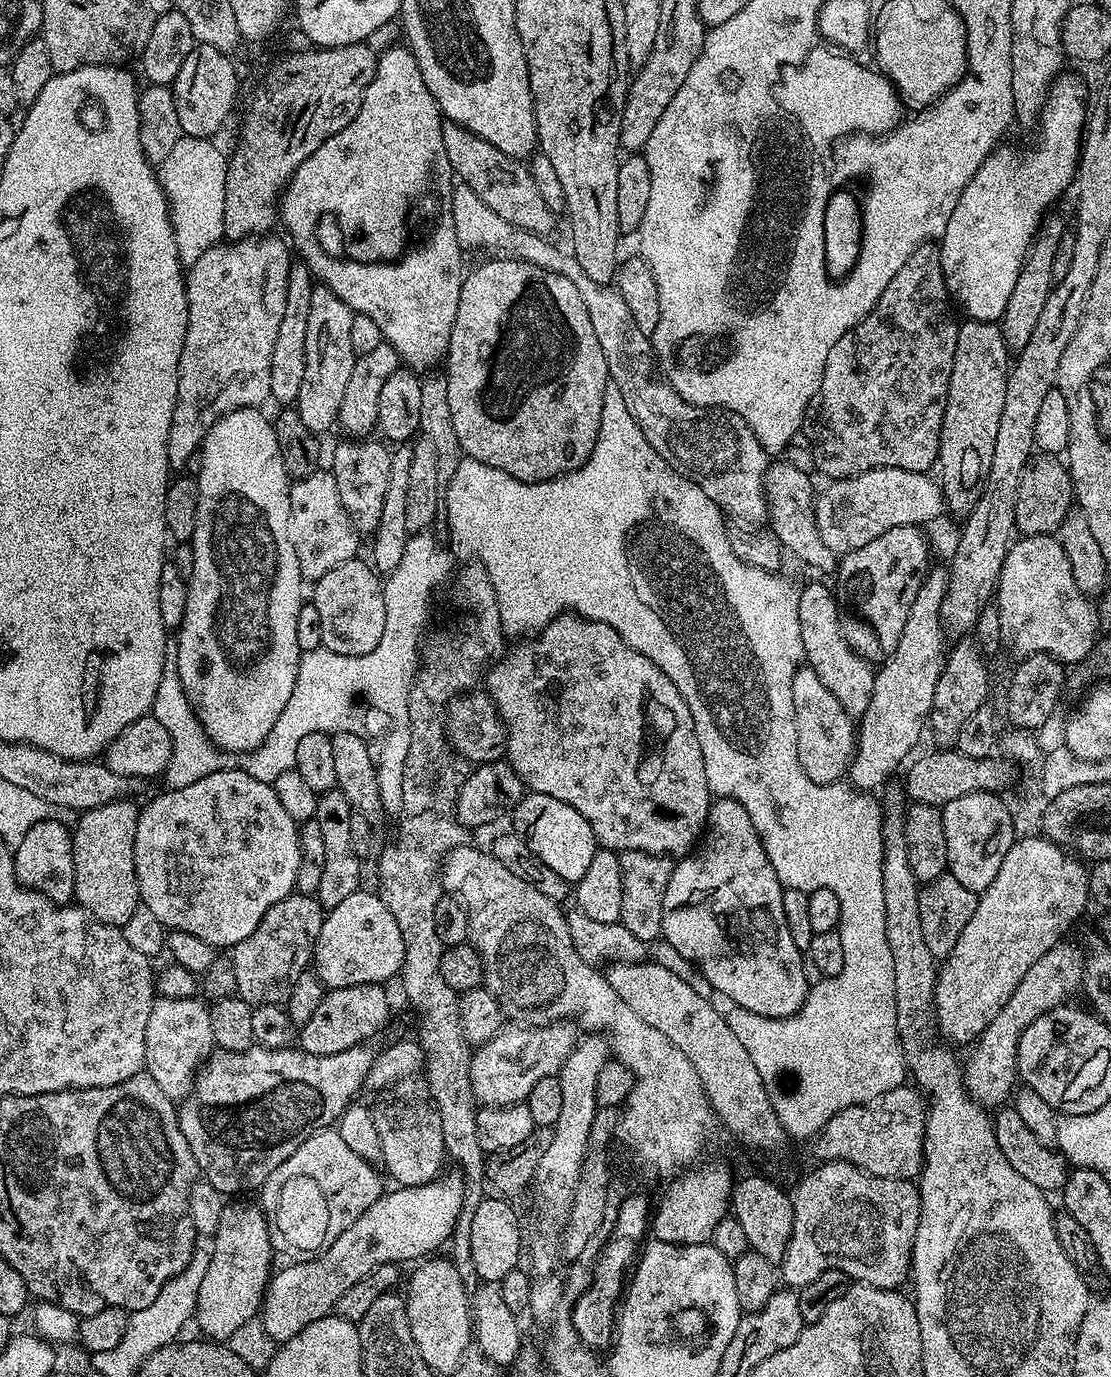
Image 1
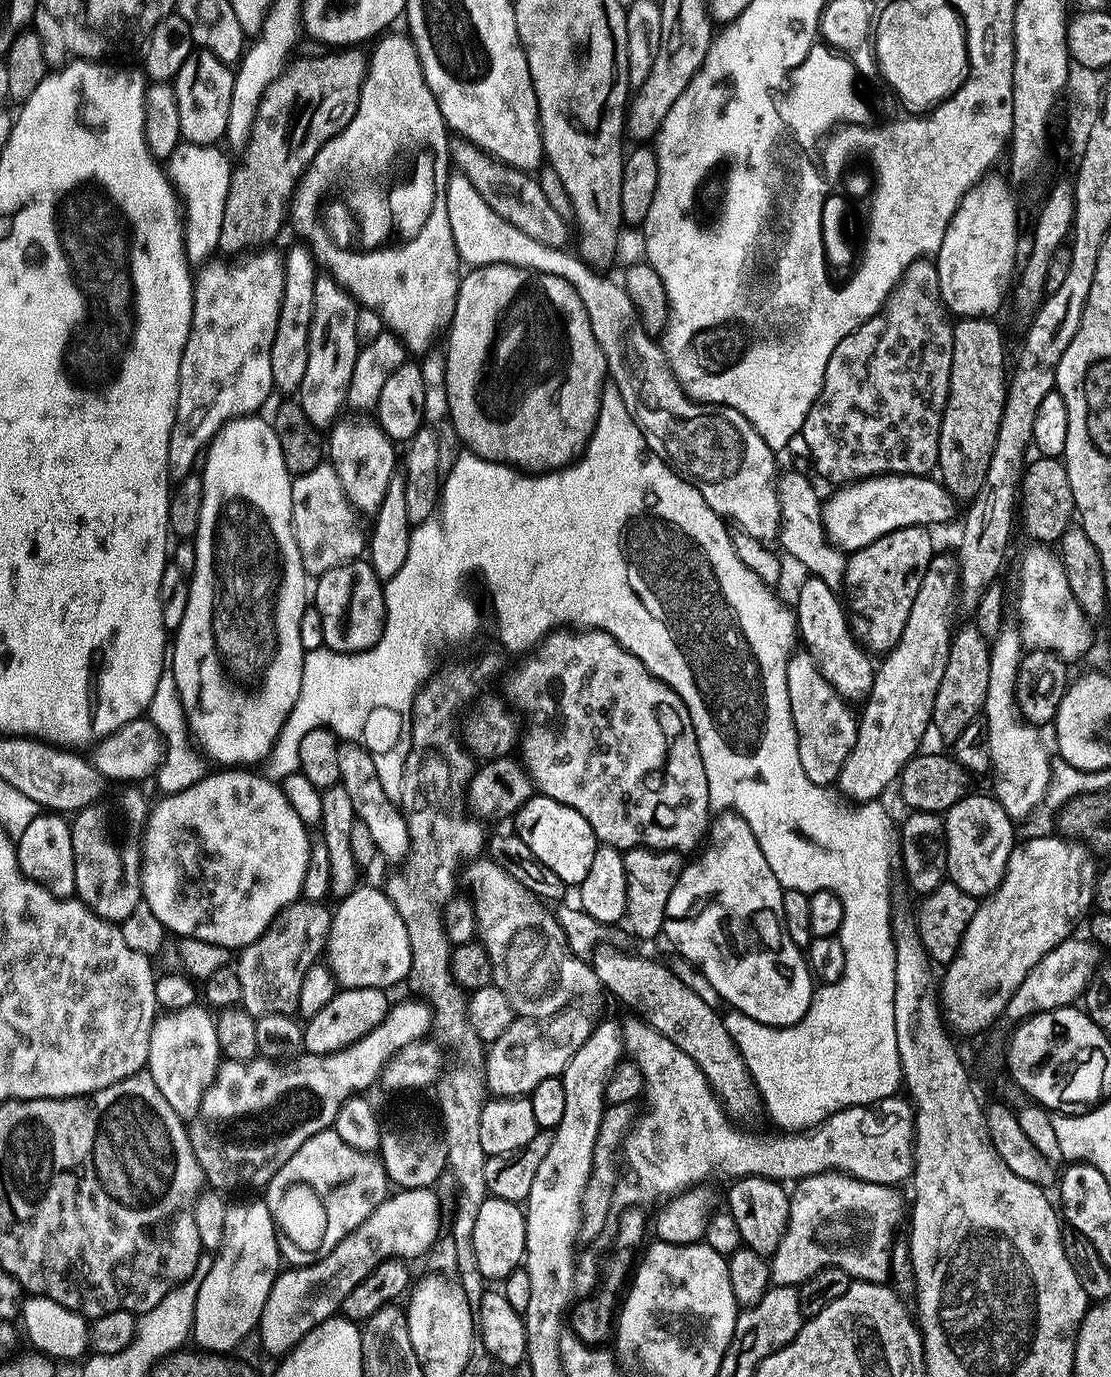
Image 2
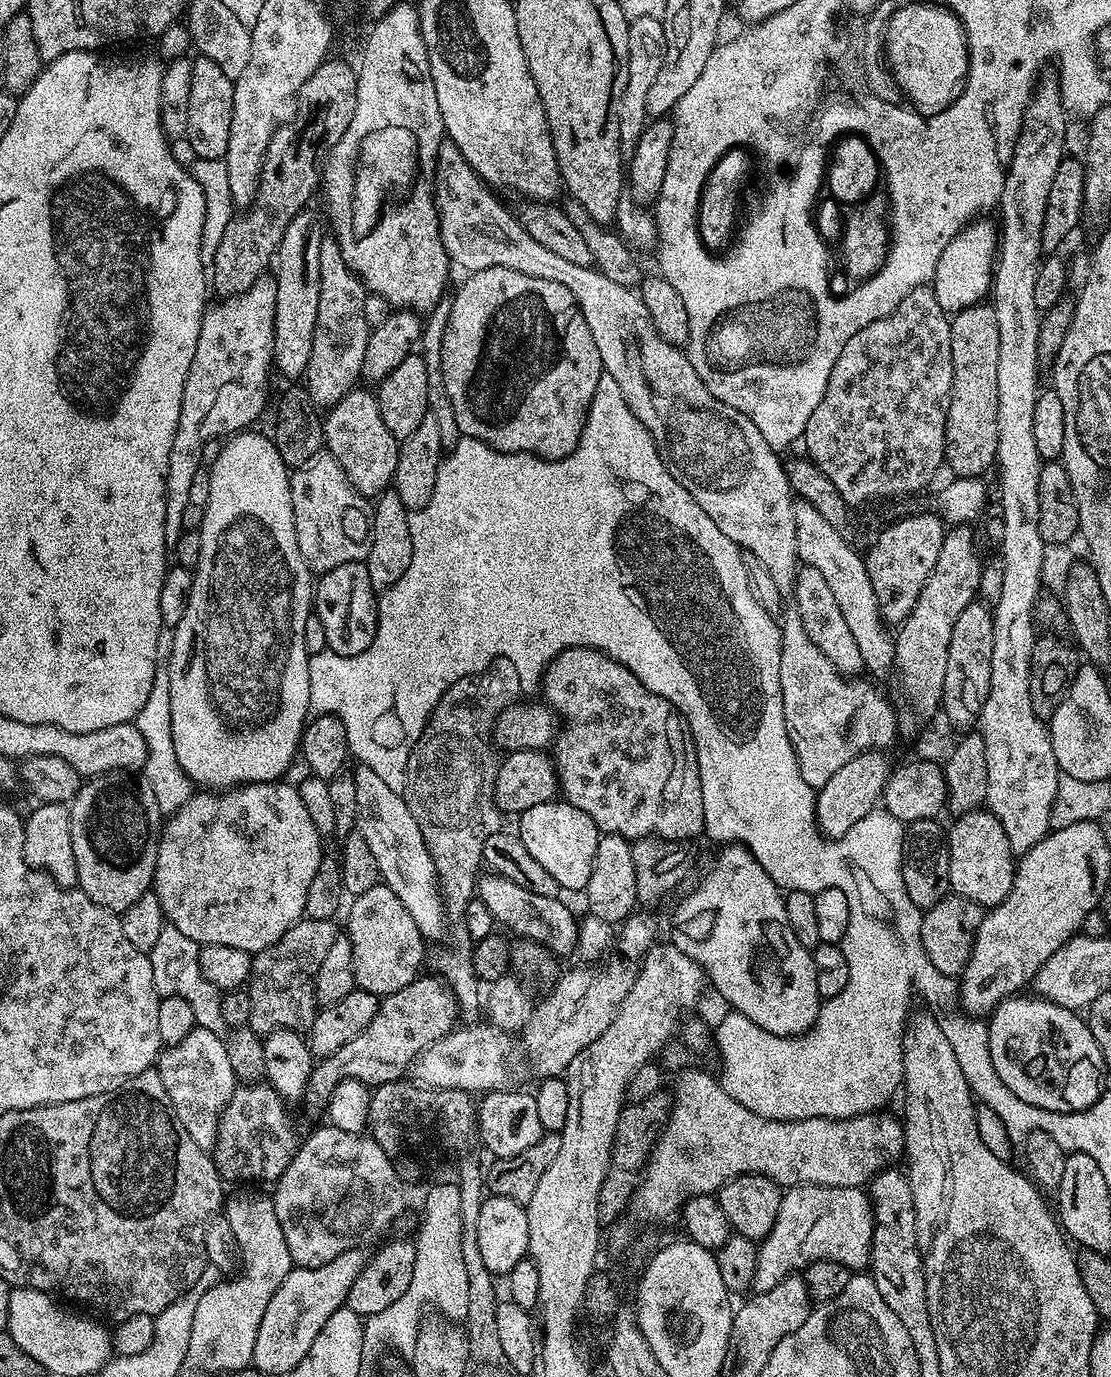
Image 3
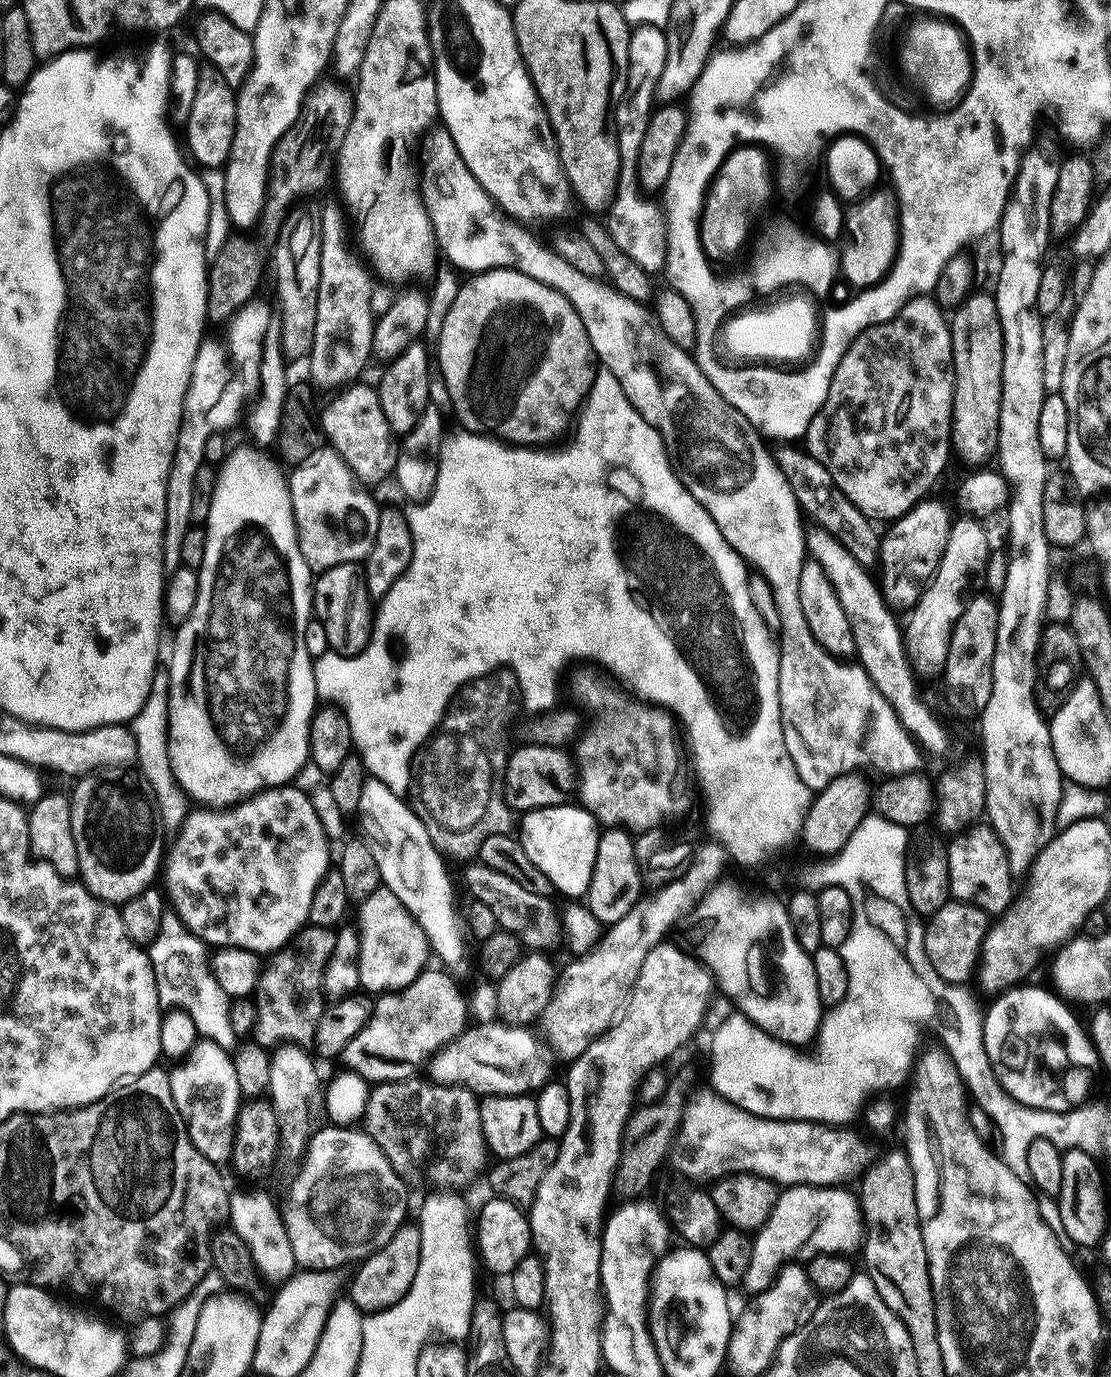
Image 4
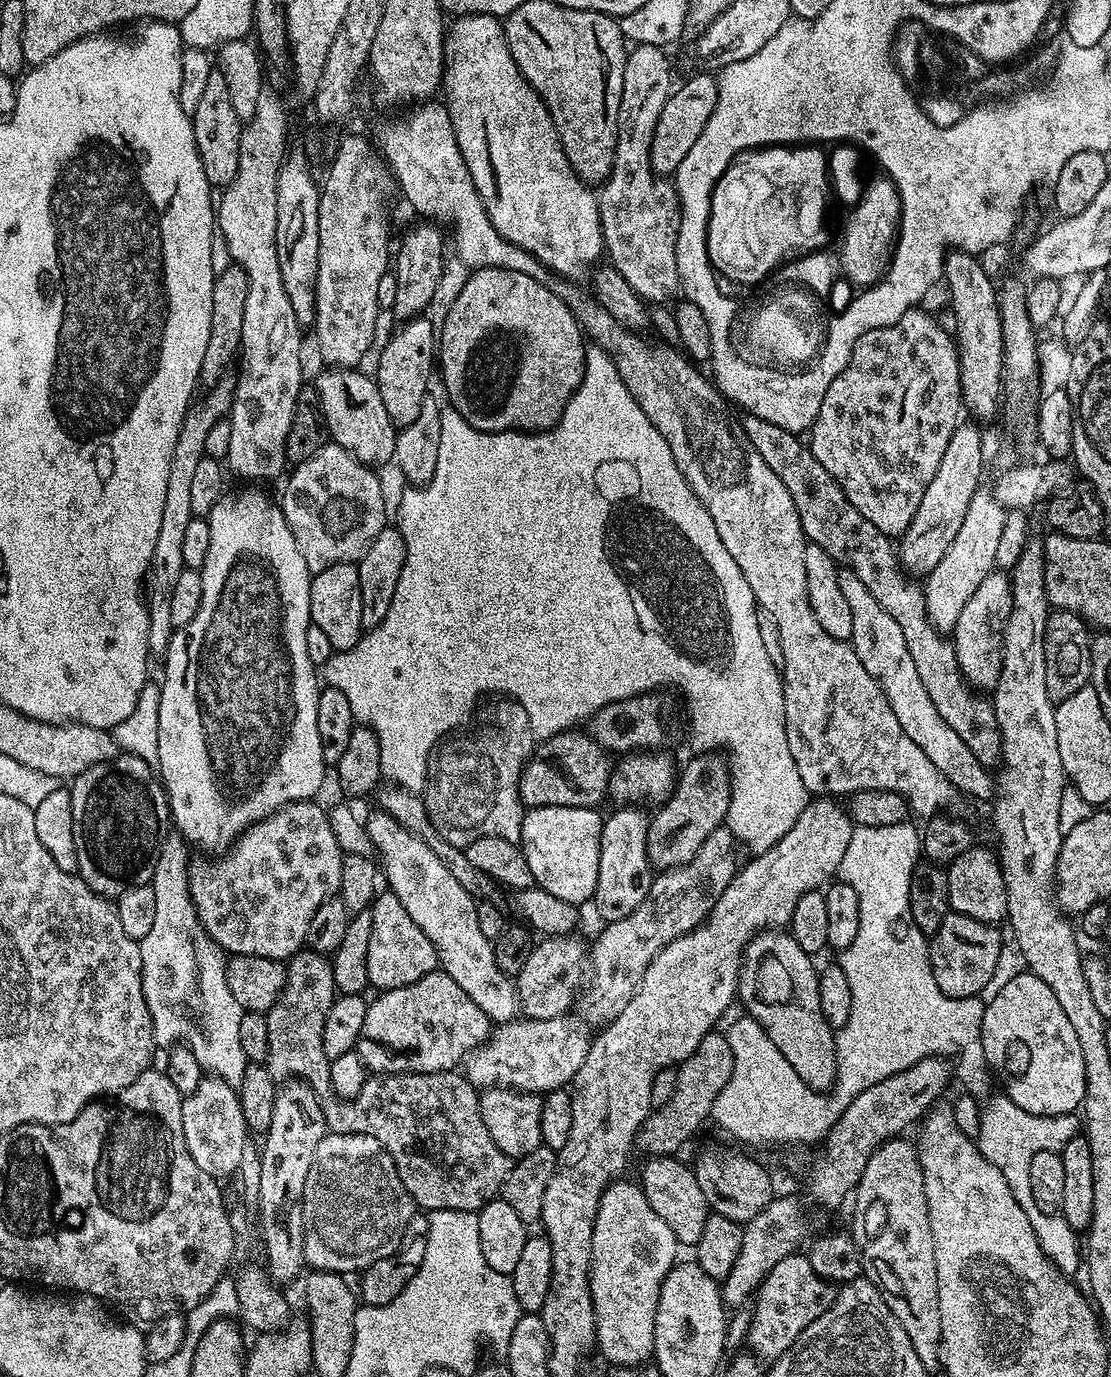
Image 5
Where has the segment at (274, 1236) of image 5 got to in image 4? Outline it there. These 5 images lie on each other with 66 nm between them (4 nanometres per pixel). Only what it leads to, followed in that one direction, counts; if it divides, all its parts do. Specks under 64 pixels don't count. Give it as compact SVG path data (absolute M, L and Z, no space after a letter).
M281 1046L271 1053L269 1062L270 1080L266 1096L274 1110L278 1148L282 1156L293 1162L299 1161L307 1153L313 1134L320 1131L326 1120L325 1085L322 1080L320 1084L317 1061L304 1052L307 1051L300 1046Z

